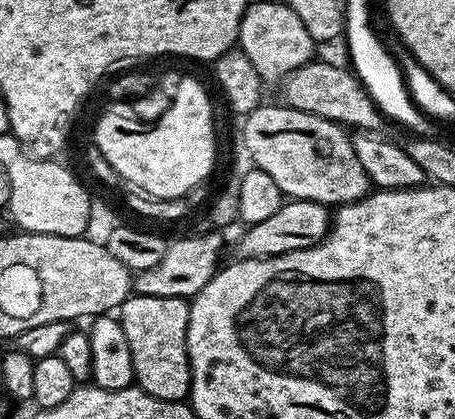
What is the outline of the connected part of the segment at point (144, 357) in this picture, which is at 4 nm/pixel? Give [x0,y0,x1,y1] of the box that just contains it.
[119,294,191,401]

